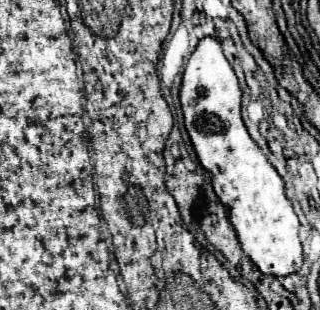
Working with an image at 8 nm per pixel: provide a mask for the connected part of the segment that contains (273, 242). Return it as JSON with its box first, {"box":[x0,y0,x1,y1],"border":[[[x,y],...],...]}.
{"box":[181,37,301,277],"border":[[[203,37],[189,57],[181,85],[185,127],[201,165],[213,175],[213,189],[227,205],[243,251],[265,275],[285,277],[301,269],[299,219],[285,197],[285,181],[251,139],[241,119],[243,91],[217,37]]]}

